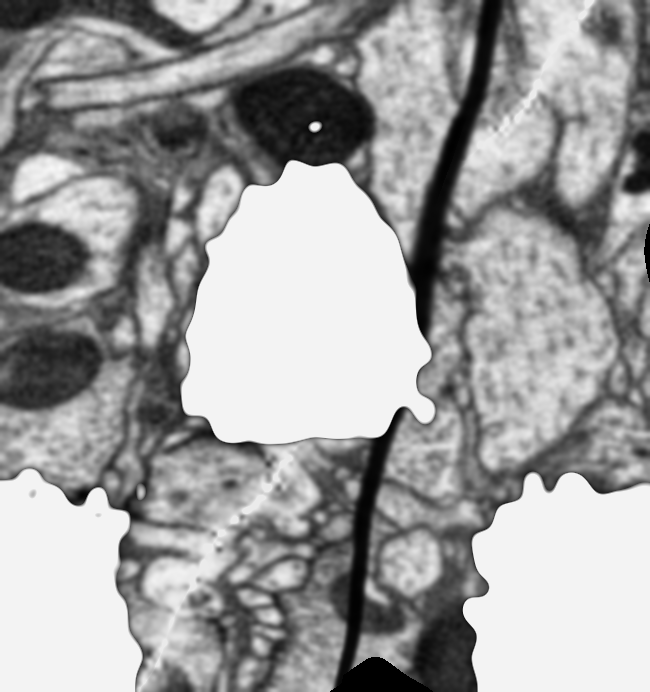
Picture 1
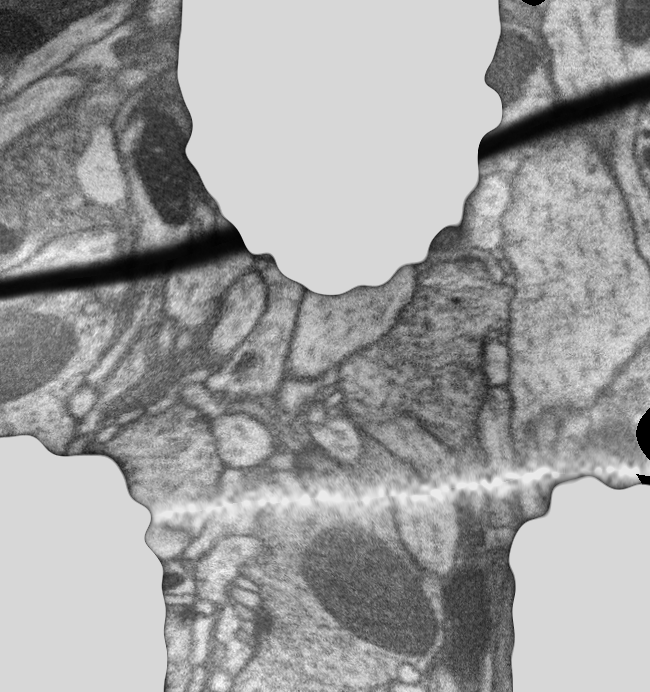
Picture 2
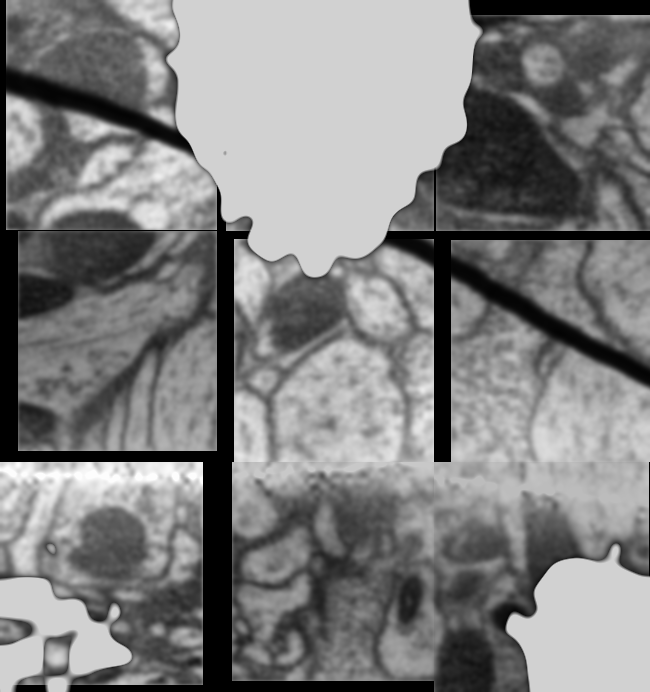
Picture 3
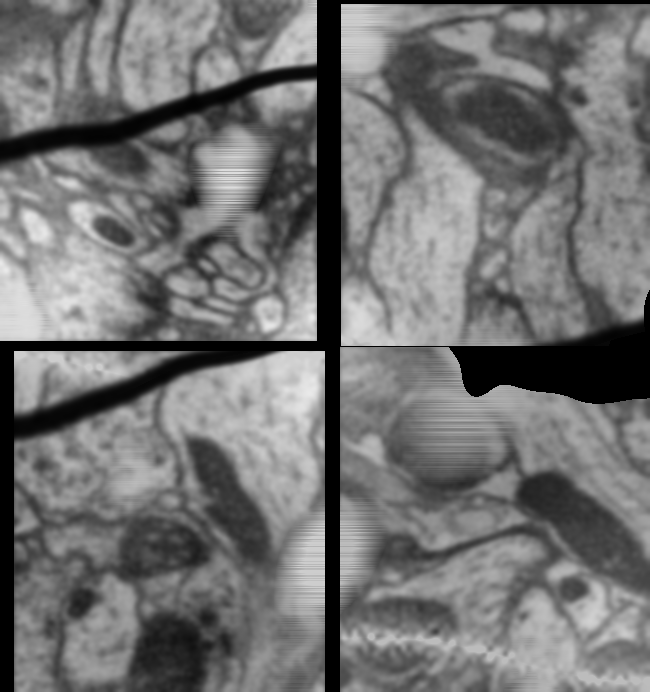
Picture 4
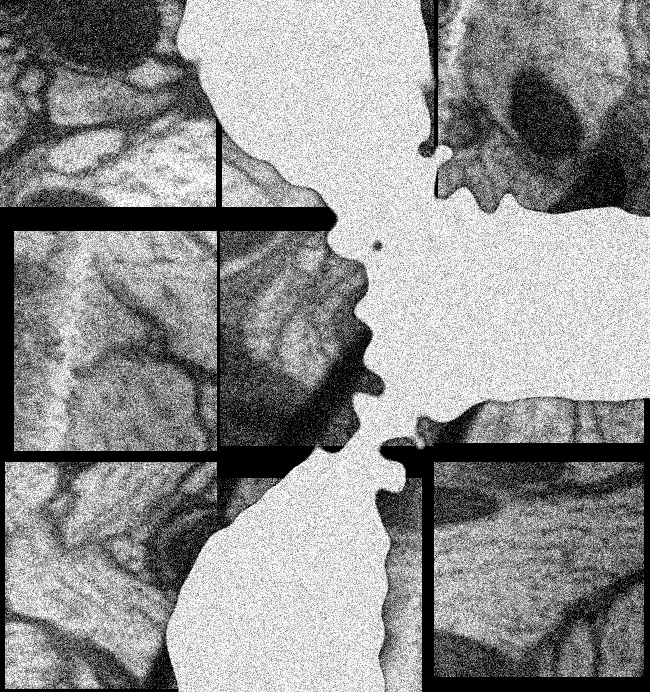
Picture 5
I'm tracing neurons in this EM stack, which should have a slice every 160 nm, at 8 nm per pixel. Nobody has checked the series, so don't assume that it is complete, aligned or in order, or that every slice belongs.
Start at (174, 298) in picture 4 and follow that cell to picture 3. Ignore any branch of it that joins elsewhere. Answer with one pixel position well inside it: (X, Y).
(262, 608)

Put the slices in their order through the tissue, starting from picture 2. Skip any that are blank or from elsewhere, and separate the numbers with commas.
2, 1, 4, 3, 5

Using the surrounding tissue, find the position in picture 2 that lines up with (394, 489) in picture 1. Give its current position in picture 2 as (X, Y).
(418, 453)

